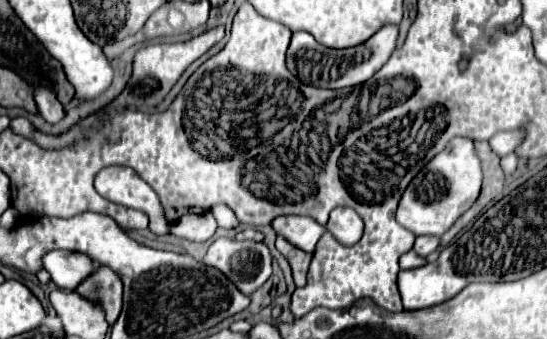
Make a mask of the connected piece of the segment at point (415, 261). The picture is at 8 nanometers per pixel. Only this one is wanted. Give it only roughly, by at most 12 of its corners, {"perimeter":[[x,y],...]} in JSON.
{"perimeter":[[415,251],[399,259],[401,269],[417,269],[427,259],[415,255]]}

